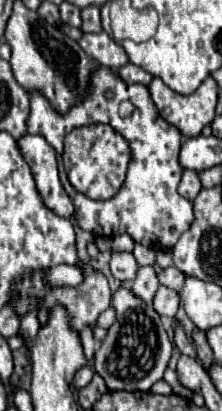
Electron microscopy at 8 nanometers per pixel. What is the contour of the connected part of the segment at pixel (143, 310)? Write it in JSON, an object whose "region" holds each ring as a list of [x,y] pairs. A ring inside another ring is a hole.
{"region":[[[117,288],[111,294],[111,306],[115,308],[117,318],[109,326],[105,340],[95,352],[93,370],[105,380],[109,390],[147,392],[157,380],[163,378],[163,372],[171,358],[173,344],[169,342],[167,332],[161,324],[161,316],[155,312],[155,308],[137,298],[129,288]]]}

